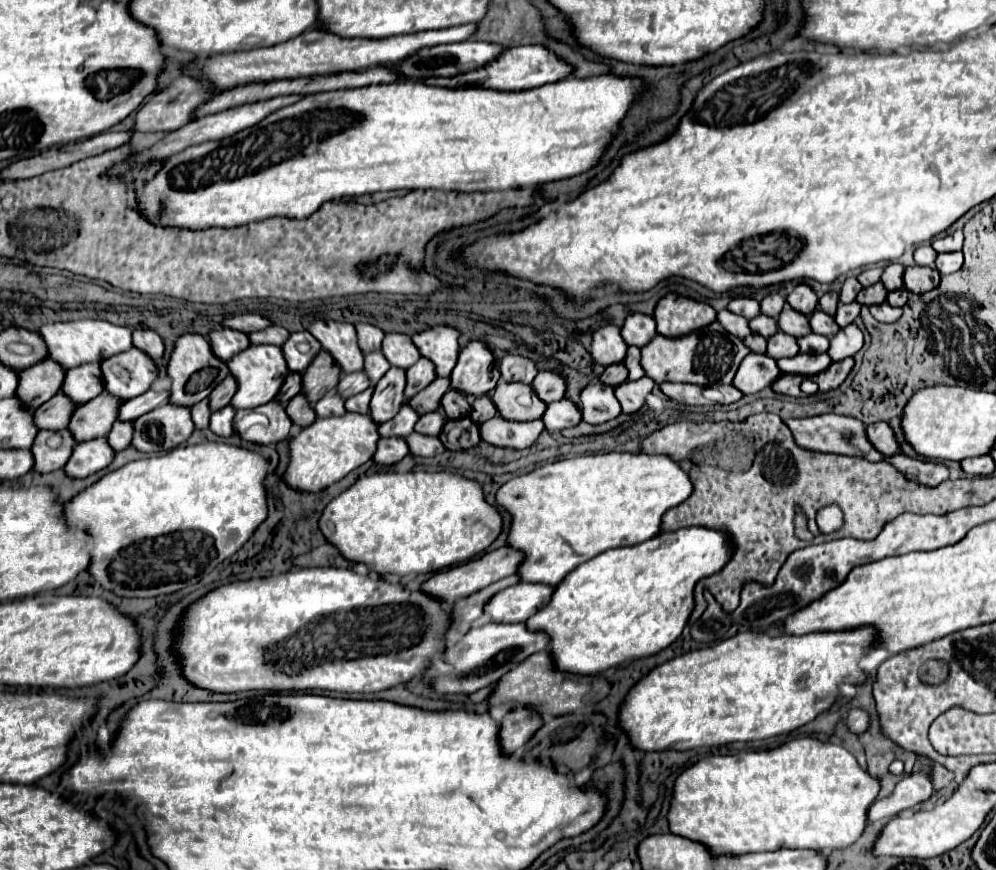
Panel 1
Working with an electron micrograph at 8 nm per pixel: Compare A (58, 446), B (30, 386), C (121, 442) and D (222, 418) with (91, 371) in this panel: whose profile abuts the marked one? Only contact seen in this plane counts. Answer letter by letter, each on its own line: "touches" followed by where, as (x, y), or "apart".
A: apart
B: touches (63, 380)
C: apart
D: apart

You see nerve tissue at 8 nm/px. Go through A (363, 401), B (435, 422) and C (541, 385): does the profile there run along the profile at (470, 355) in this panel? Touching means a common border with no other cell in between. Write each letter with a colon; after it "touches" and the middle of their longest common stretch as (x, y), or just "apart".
A: apart
B: apart
C: apart

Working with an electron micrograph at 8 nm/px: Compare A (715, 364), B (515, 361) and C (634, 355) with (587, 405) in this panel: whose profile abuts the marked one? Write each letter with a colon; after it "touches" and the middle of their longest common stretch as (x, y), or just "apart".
A: apart
B: apart
C: apart

